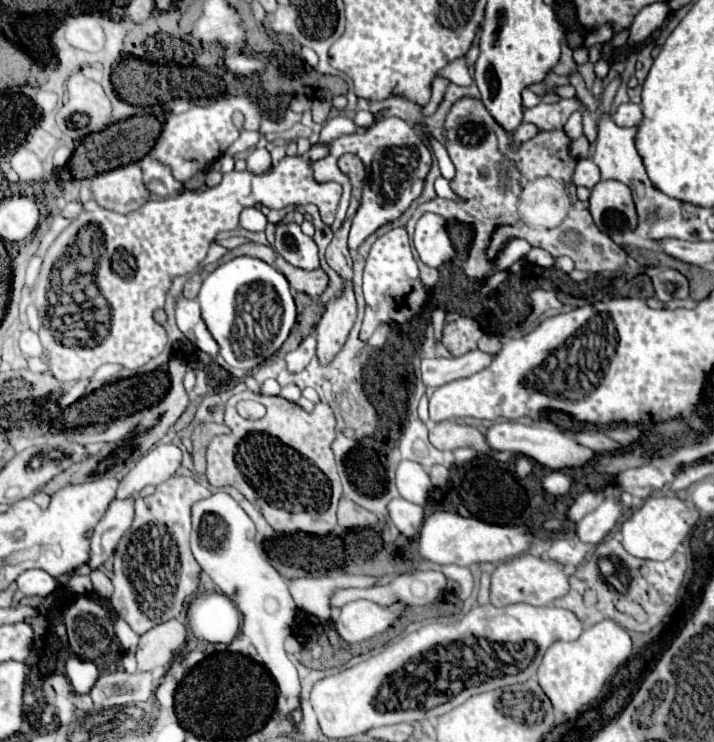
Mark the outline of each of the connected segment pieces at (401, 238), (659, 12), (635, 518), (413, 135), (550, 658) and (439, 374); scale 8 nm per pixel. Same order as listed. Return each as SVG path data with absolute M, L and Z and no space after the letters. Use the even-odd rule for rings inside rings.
M392 229L378 237L372 245L364 267L364 299L368 301L366 317L360 331L360 339L364 341L370 339L370 335L380 323L398 323L404 331L408 331L412 317L422 311L428 299L428 291L420 283L418 265L414 263L414 257L410 253L406 229ZM402 307L410 311L402 311Z
M652 3L648 7L644 7L634 23L630 25L630 37L628 37L628 45L630 47L642 47L656 29L662 27L662 23L668 17L668 3Z
M676 495L666 497L648 497L640 509L632 513L628 521L622 523L622 545L624 549L638 557L638 559L652 559L652 561L666 561L672 557L676 547L684 541L690 529L698 521L698 509L690 507Z
M398 117L378 119L370 129L362 133L342 135L330 141L328 155L324 159L318 159L312 165L314 179L318 183L328 183L328 179L334 179L332 169L336 169L338 157L344 153L354 153L368 167L362 205L358 207L358 213L352 221L352 229L348 237L348 247L358 249L366 241L366 237L370 237L382 225L396 221L410 207L410 203L422 195L424 179L432 167L432 153L430 153L430 147L424 143L424 139L406 121Z
M600 621L576 639L576 641L556 641L544 655L538 667L538 683L542 691L552 699L554 709L562 713L576 713L590 701L594 701L600 691L610 683L616 669L634 657L633 643L628 631L614 621Z
M474 349L462 357L448 357L448 359L422 359L422 381L426 387L442 387L450 381L470 377L488 363L492 363L494 355L484 353L480 349Z

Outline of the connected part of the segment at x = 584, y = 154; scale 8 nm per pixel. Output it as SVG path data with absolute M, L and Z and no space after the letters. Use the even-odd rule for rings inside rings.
M583 135L572 142L572 145L570 145L570 154L575 159L587 158L589 156L589 149L590 143Z

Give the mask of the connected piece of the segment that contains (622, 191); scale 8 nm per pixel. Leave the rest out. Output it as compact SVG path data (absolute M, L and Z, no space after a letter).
M600 181L592 189L590 213L602 233L616 235L618 231L634 231L638 223L632 191L620 181Z

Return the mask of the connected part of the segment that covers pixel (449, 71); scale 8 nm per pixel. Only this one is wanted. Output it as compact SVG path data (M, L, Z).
M456 59L456 61L452 61L450 65L446 65L446 67L440 71L440 75L446 77L446 79L450 79L450 81L456 83L456 85L470 85L470 83L472 83L472 77L470 77L470 73L468 73L468 67L466 67L464 59Z

